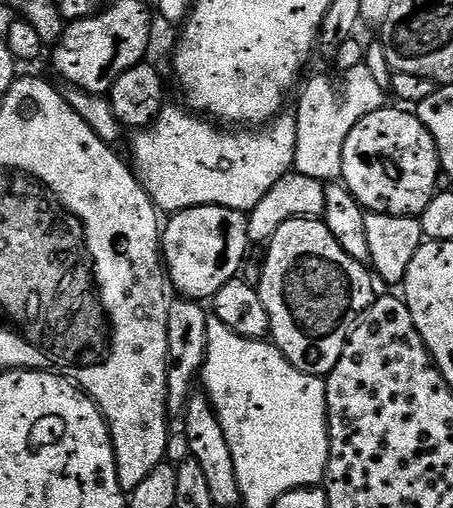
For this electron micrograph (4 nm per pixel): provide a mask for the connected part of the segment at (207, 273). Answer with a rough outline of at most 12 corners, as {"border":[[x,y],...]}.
{"border":[[232,208],[181,209],[161,232],[170,287],[210,301],[249,241]]}

